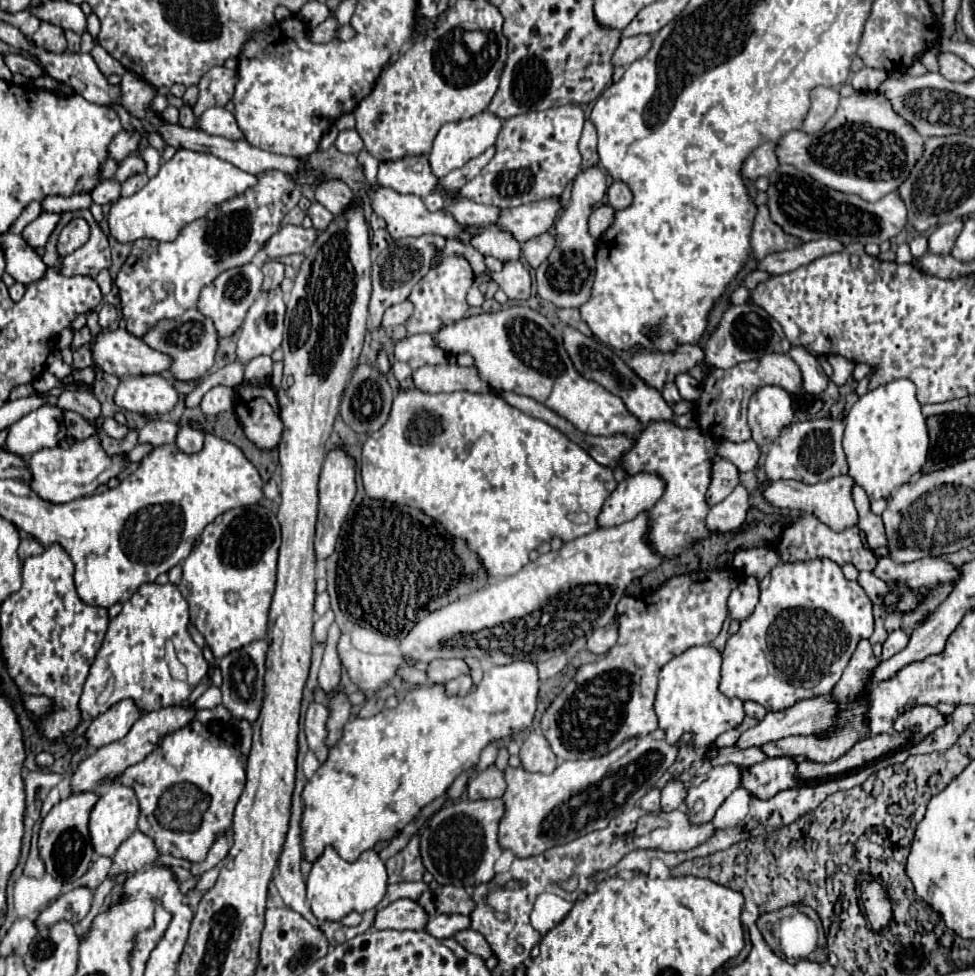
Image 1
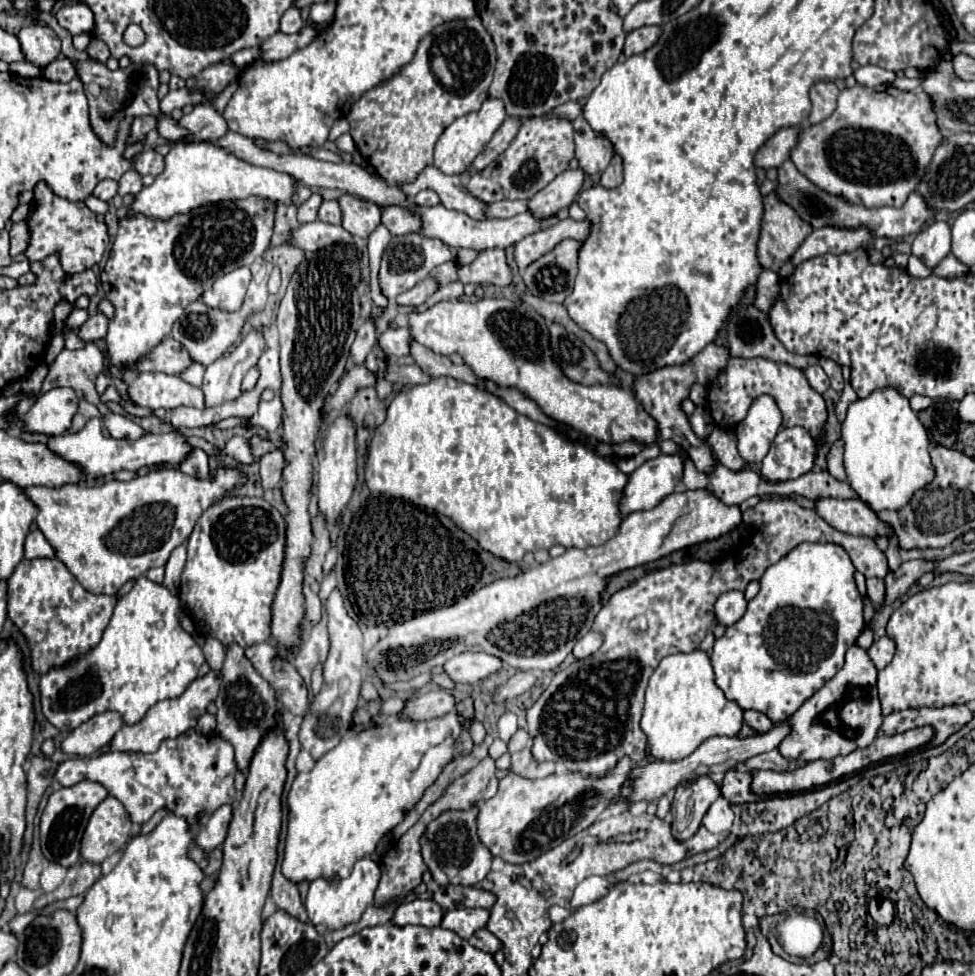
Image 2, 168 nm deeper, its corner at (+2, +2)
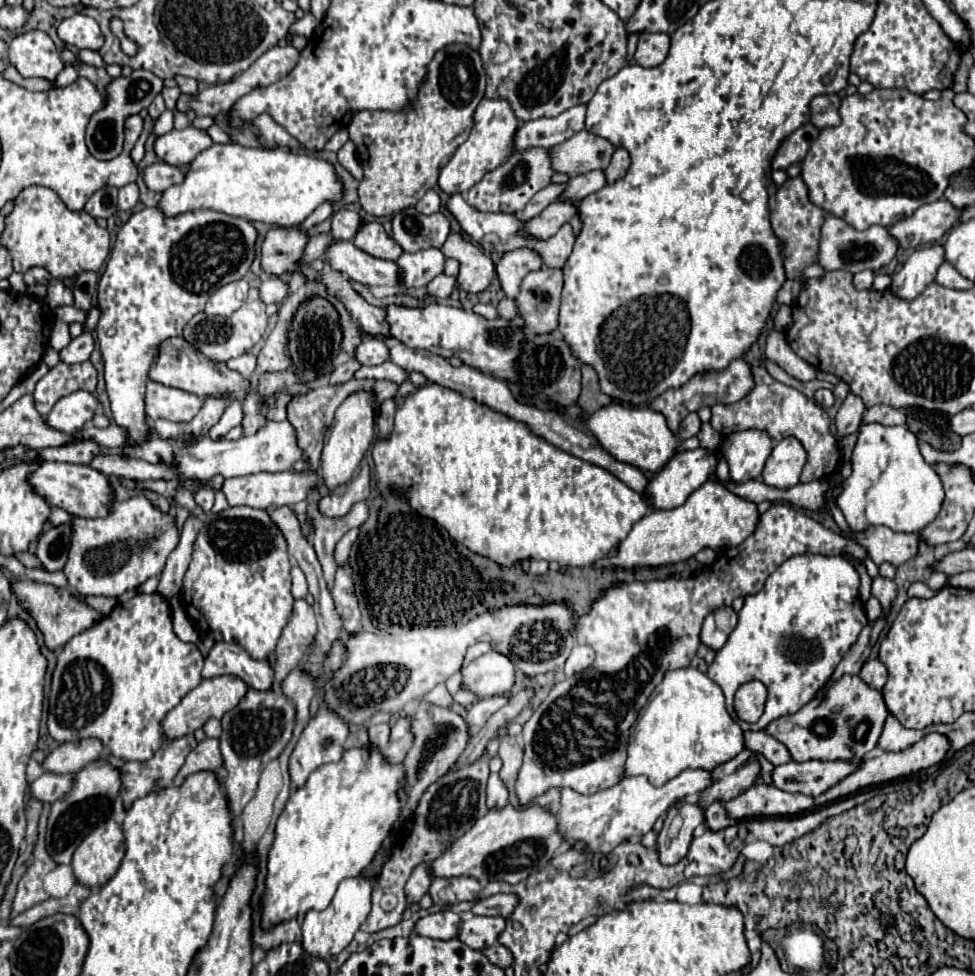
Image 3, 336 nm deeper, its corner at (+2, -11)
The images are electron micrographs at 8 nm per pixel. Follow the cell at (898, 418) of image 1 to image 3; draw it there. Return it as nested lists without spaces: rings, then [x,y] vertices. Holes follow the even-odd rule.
[[[877,422],[859,426],[857,444],[851,454],[851,476],[845,480],[841,496],[837,496],[837,506],[845,514],[845,520],[851,530],[863,530],[869,524],[883,524],[895,532],[919,532],[937,516],[943,498],[945,494],[941,478],[923,460],[917,446],[917,436],[907,426],[883,426]]]

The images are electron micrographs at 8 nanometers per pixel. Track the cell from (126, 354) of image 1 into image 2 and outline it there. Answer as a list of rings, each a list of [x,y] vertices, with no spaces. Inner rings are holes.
[[[167,337],[149,353],[149,357],[135,365],[135,371],[161,371],[167,375],[181,375],[191,363],[193,359],[189,357],[187,349],[173,337]]]

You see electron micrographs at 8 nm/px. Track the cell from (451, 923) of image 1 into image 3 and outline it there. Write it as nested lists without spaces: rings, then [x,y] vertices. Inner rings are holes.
[[[473,916],[461,922],[461,930],[457,938],[473,950],[483,950],[497,942],[497,936],[501,934],[503,928],[505,928],[505,918],[501,916],[495,916],[495,918]]]

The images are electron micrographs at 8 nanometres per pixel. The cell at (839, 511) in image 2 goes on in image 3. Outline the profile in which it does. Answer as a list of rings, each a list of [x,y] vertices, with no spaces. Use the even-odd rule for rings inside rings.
[[[869,526],[869,530],[847,530],[841,536],[855,540],[861,544],[871,560],[879,566],[883,562],[891,562],[893,566],[901,566],[917,554],[919,538],[917,534],[899,534],[885,526]]]

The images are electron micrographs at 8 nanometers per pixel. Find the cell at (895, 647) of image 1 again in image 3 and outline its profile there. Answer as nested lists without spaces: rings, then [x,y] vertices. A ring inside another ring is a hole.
[[[879,658],[867,660],[865,666],[861,668],[859,676],[861,676],[871,688],[875,688],[875,690],[881,690],[881,688],[885,686],[885,682],[887,682],[887,670],[885,670],[885,664],[883,664]]]

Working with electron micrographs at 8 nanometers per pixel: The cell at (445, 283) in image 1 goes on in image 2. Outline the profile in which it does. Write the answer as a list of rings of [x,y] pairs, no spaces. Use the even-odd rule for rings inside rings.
[[[449,261],[445,265],[439,265],[437,269],[433,269],[431,277],[437,279],[439,285],[447,285],[447,283],[455,281],[457,279],[457,263],[455,261]]]

